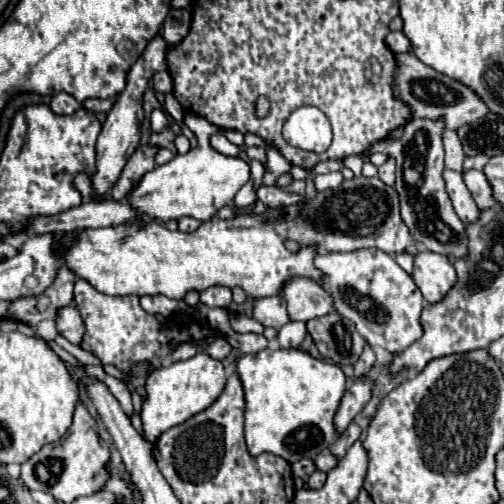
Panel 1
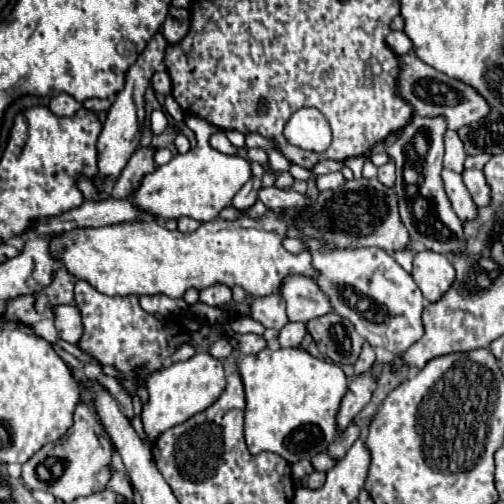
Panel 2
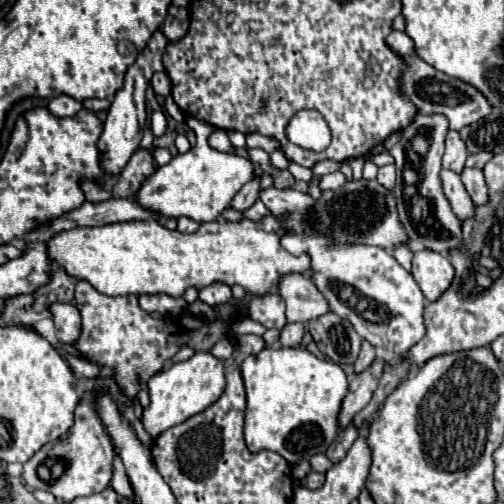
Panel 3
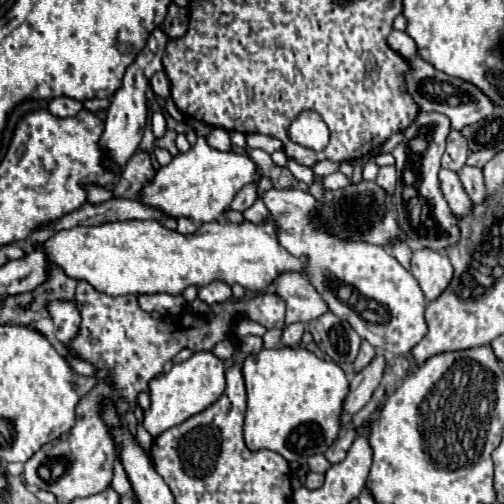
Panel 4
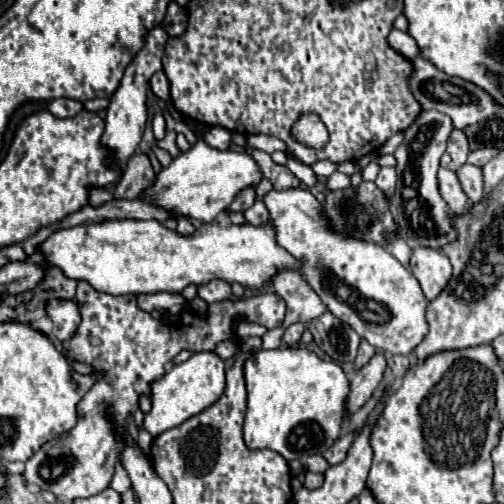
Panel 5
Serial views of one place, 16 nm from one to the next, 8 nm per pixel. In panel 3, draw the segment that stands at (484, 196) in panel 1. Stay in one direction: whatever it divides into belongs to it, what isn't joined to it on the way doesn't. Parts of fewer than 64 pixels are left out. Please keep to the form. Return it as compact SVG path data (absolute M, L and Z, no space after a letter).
M464 168L460 172L460 178L462 178L462 184L464 184L464 188L470 194L474 204L486 204L488 202L486 182L484 182L484 174L480 168Z

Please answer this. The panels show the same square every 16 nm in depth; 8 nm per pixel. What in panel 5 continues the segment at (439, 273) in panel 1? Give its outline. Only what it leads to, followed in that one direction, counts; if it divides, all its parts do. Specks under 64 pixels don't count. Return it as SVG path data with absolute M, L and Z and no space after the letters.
M414 248L410 258L410 270L418 278L422 292L428 300L434 300L448 284L452 276L452 266L448 256L434 248Z

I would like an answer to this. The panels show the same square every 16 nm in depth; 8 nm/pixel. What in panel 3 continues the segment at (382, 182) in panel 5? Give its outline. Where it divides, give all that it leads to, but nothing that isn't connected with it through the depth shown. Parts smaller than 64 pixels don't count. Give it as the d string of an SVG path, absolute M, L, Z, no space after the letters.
M388 164L384 168L378 170L378 184L384 186L386 190L394 190L394 182L396 182L396 170L394 170L394 164Z

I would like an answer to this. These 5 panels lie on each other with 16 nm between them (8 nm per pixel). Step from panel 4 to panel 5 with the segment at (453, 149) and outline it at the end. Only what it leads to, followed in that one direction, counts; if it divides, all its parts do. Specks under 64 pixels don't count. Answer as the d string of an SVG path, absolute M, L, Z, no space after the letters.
M454 130L448 140L448 148L440 160L440 166L448 170L456 170L460 168L460 164L466 162L468 154L470 154L470 146L468 146L466 134L462 130Z

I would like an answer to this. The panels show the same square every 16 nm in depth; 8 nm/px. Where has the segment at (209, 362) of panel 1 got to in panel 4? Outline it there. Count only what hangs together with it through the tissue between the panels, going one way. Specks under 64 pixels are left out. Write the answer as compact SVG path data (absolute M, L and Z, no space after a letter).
M196 352L186 362L174 364L168 372L164 372L160 378L154 378L150 382L150 410L144 412L144 428L150 432L150 436L158 436L164 430L182 424L190 416L206 410L210 404L214 404L222 392L224 392L224 362L214 356L212 352Z

